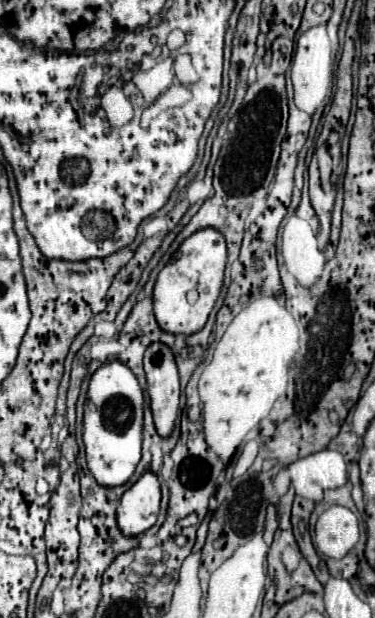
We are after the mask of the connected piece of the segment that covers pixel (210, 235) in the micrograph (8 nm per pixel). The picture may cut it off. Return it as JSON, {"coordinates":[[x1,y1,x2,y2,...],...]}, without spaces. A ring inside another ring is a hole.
{"coordinates":[[214,228,196,230,180,244,172,260,160,270,154,286,154,316,160,328,172,334,186,336,204,328,208,314,212,312,216,298,222,290,226,260,228,260,226,240],[190,294,196,294,196,300,192,300]]}

